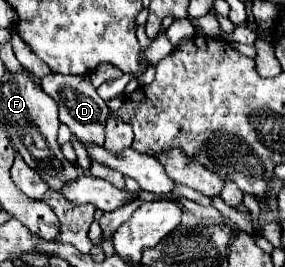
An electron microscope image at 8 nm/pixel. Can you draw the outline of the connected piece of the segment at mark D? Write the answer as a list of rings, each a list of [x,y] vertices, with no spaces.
[[[49,74],[49,76],[41,78],[41,86],[49,96],[55,98],[55,102],[59,106],[59,120],[69,126],[69,130],[75,134],[75,138],[79,142],[93,142],[93,144],[105,142],[105,120],[107,120],[109,108],[107,108],[105,100],[97,94],[97,88],[91,84],[89,76]]]

